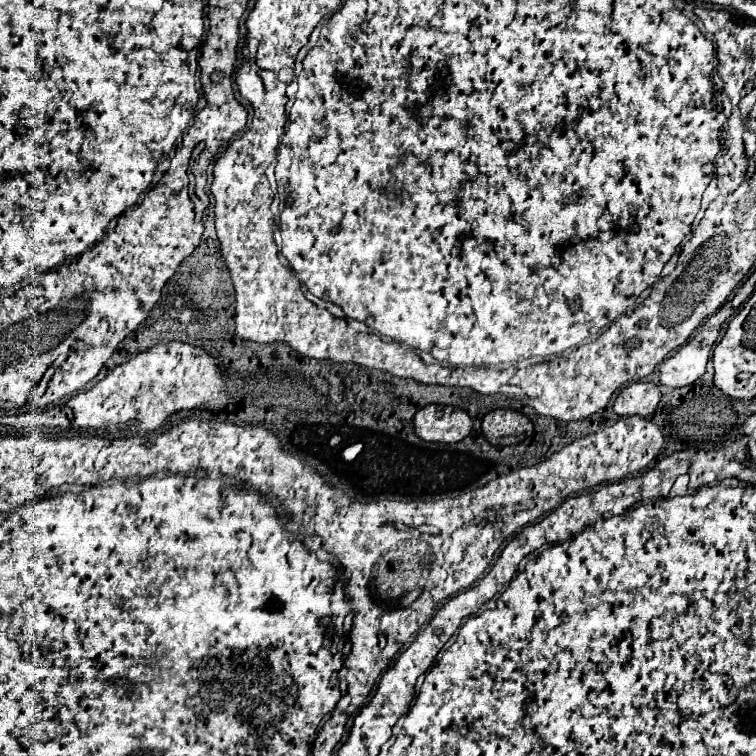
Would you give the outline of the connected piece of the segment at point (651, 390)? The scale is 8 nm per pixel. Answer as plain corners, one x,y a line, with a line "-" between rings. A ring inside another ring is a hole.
630,383
614,401
618,415
650,415
660,403
660,387
654,383

